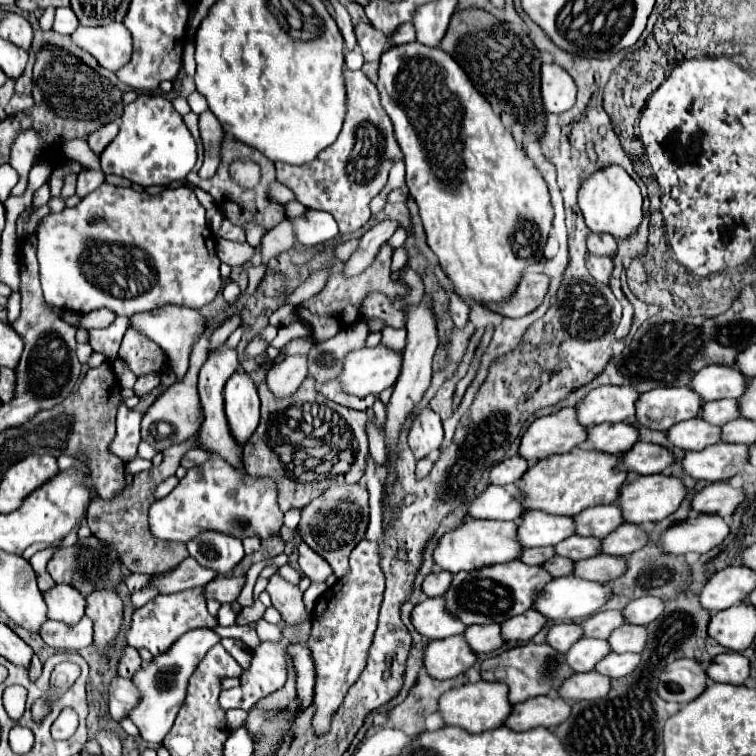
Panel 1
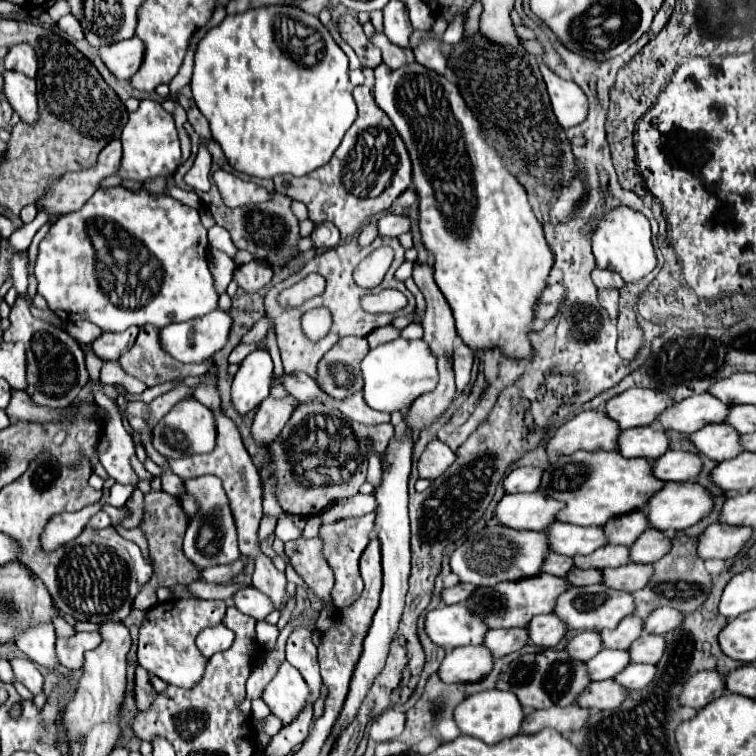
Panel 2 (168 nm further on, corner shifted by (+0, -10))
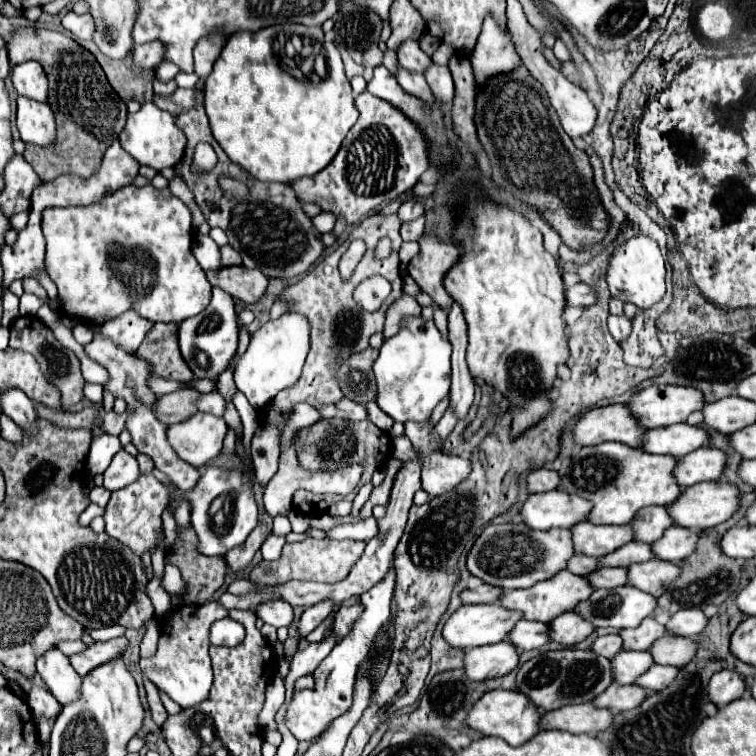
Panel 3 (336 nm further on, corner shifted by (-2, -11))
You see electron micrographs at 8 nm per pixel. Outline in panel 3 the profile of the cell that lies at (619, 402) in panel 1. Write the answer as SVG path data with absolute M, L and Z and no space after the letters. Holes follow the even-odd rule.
M649 385L633 393L627 405L639 427L653 429L685 421L685 417L703 407L703 393L681 385Z

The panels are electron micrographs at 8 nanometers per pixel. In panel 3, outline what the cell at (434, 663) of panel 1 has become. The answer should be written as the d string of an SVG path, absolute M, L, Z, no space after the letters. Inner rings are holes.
M509 641L497 645L483 645L465 651L463 671L471 681L485 681L493 677L503 677L517 667L519 653Z

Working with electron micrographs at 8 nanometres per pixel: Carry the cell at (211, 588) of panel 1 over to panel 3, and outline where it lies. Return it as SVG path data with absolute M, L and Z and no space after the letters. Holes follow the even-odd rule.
M271 599L259 605L259 609L255 609L257 617L263 623L269 623L273 627L289 627L293 621L293 609L289 603L281 601L281 599Z

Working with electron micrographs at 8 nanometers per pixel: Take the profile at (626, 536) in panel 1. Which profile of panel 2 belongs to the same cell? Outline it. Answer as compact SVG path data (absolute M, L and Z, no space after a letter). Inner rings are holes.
M647 528L631 546L631 560L639 564L653 564L671 550L671 538L655 528Z

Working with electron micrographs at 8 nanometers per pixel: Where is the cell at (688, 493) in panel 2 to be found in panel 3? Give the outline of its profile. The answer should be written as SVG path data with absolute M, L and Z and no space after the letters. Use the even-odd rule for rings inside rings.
M725 481L697 483L681 491L675 503L667 505L667 513L675 525L687 529L707 529L727 521L739 509L739 491Z

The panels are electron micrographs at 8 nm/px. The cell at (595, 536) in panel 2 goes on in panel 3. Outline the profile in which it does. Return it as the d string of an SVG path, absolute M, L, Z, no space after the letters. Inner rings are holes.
M587 521L571 527L571 541L575 553L601 557L607 555L633 539L629 525L593 525Z

